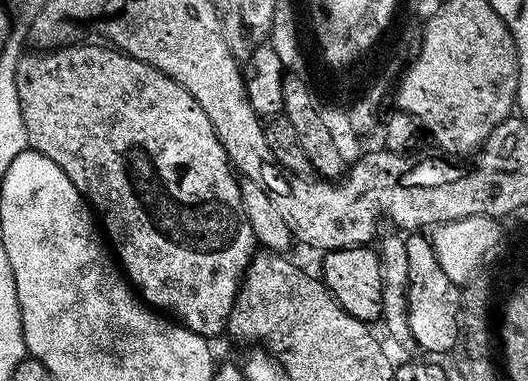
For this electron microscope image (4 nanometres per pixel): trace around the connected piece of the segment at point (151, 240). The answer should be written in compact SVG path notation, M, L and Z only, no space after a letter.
M77 43L58 49L36 51L33 52L33 57L24 55L20 58L17 63L16 82L18 103L22 103L22 120L26 123L26 139L35 152L46 155L46 159L58 163L58 167L66 171L66 179L74 183L76 190L84 196L85 201L94 210L110 245L112 240L111 248L114 253L116 248L115 256L118 258L119 268L126 274L135 292L153 310L171 315L184 328L198 334L199 337L213 339L212 337L225 332L236 293L240 290L240 280L243 279L244 271L252 261L252 254L258 249L256 236L254 231L250 231L250 223L244 214L240 181L232 168L232 162L228 160L224 145L218 139L206 111L202 111L202 107L196 102L194 95L186 91L186 87L182 87L154 66L121 53L107 43L88 44Z

